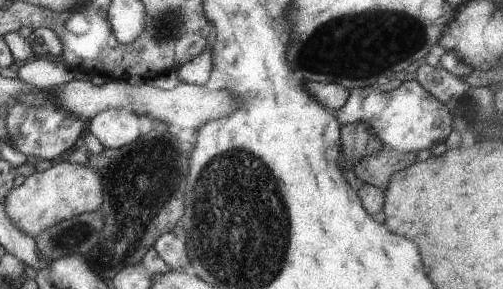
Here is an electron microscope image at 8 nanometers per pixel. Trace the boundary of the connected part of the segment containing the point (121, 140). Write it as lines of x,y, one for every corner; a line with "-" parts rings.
106,108
88,123
89,131
103,147
122,147
134,141
146,128
145,120
128,109

